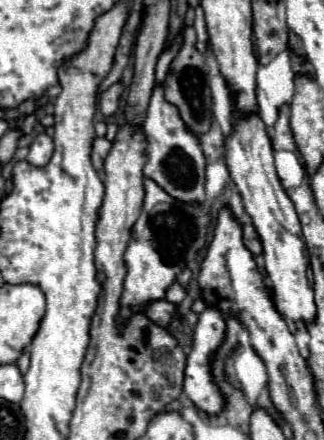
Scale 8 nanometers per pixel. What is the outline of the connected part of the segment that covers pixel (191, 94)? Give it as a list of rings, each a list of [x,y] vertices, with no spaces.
[[[187,26],[183,30],[183,44],[171,62],[163,88],[165,100],[179,108],[181,118],[189,126],[189,130],[193,130],[195,134],[203,134],[211,126],[211,90],[209,90],[209,68],[205,64],[203,54],[195,48],[195,42],[197,42],[195,28]]]

